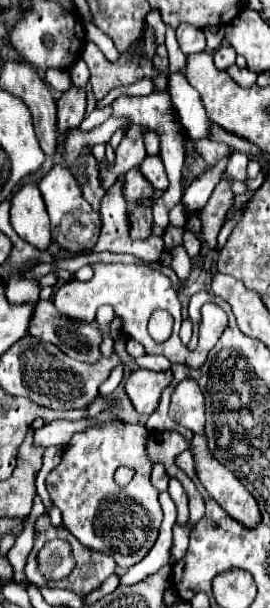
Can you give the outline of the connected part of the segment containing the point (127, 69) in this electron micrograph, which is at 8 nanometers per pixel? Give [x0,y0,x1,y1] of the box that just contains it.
[81,26,167,100]

